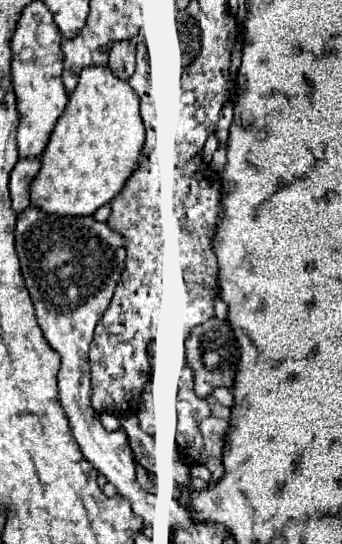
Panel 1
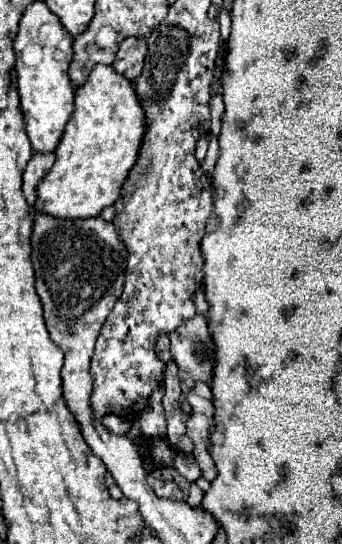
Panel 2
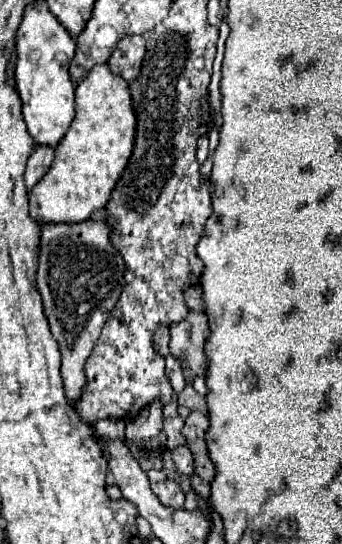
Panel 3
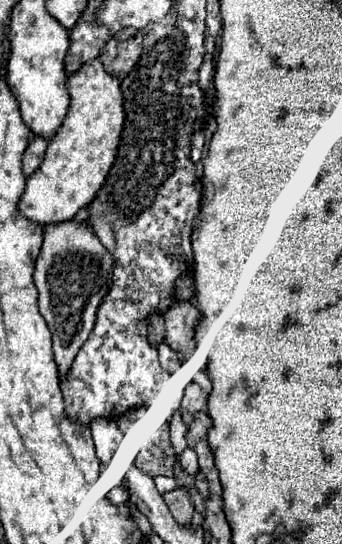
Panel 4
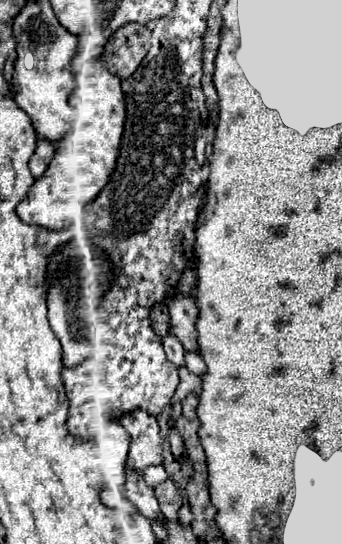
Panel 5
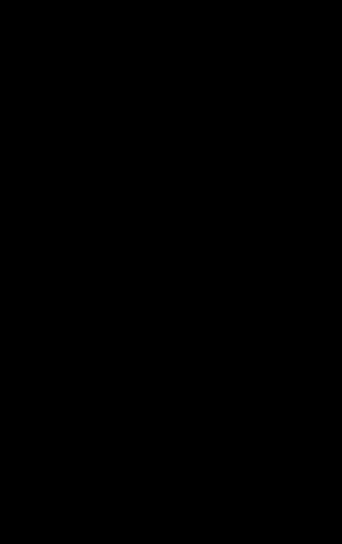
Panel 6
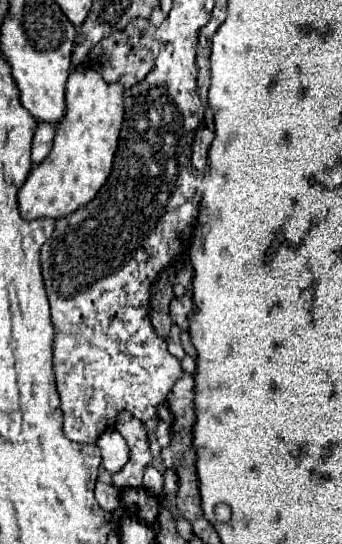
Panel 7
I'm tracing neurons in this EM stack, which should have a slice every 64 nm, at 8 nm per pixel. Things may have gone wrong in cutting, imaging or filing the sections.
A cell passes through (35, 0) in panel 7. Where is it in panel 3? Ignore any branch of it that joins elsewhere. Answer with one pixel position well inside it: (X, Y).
(45, 49)

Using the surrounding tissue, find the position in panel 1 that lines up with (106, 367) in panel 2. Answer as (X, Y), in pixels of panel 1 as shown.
(101, 367)

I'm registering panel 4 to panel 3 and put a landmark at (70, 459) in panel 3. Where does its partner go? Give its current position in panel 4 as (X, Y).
(66, 456)

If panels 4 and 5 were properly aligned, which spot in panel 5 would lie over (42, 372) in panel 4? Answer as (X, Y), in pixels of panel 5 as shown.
(49, 382)

